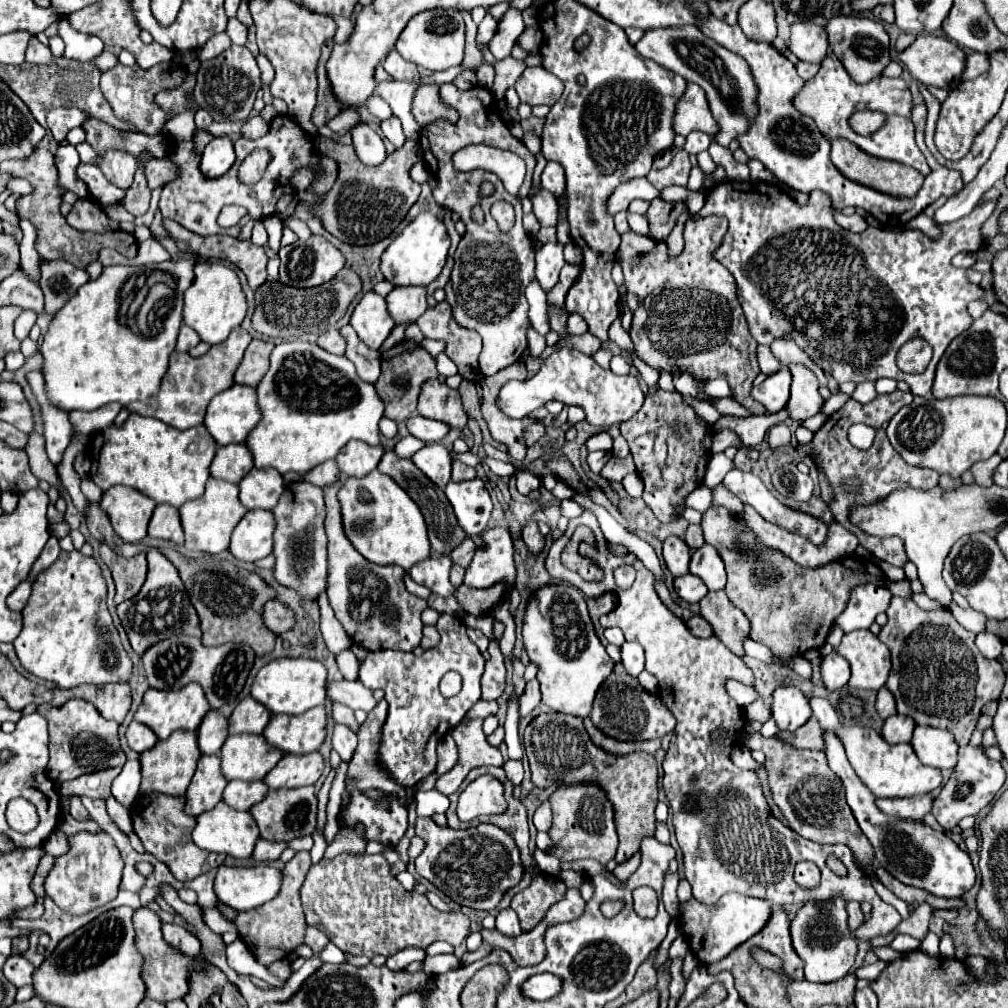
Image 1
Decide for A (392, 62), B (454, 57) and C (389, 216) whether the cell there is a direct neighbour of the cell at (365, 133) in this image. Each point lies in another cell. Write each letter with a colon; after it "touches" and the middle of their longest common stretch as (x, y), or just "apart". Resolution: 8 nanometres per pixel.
A: apart
B: apart
C: touches (365, 162)

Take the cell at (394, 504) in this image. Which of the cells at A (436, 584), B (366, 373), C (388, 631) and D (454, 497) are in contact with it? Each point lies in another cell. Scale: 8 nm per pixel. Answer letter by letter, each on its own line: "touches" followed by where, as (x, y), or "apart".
A: touches (420, 560)
B: apart
C: touches (350, 541)
D: apart

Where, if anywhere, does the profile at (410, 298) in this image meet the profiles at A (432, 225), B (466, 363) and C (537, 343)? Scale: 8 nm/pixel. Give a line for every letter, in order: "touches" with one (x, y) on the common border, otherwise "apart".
A: touches (411, 285)
B: touches (420, 315)
C: apart

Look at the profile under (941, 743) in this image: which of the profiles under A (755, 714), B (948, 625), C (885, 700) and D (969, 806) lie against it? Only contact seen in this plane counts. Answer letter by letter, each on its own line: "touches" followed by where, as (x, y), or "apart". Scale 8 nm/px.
A: apart
B: touches (941, 728)
C: apart
D: touches (957, 757)

